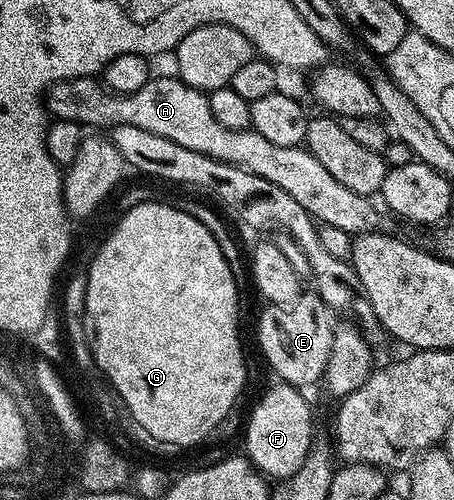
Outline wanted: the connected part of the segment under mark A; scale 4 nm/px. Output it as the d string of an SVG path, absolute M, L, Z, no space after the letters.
M156 75L135 93L127 95L116 95L98 79L74 76L58 80L47 89L45 107L55 120L68 120L91 130L110 130L116 124L137 126L161 138L171 139L178 146L259 175L295 198L320 225L337 226L337 230L352 234L378 232L384 227L380 205L375 205L372 197L357 194L349 190L349 186L341 186L341 182L337 182L337 178L333 178L333 174L329 174L329 170L325 170L325 166L321 166L306 147L273 146L273 142L261 138L261 134L256 132L227 130L217 122L217 118L213 118L207 93L189 86L178 75Z

